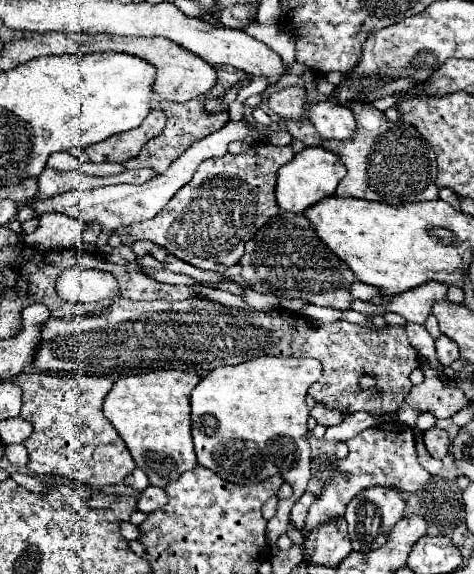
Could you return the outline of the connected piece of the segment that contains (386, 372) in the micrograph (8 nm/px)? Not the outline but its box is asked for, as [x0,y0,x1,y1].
[33,298,419,414]

